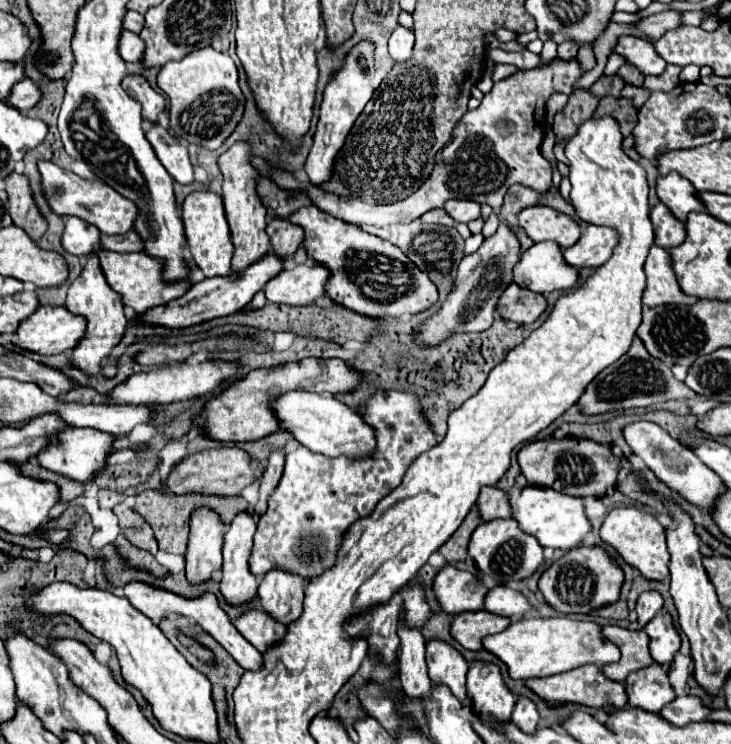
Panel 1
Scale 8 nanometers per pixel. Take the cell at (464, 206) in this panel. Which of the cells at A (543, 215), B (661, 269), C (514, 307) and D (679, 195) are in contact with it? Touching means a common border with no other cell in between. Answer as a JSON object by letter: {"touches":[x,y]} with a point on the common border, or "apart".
{"A":"apart","B":"apart","C":"apart","D":"apart"}

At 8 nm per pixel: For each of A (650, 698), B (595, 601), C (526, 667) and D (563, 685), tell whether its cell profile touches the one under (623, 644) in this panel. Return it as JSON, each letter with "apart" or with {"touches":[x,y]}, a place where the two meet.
{"A":{"touches":[636,670]},"B":"apart","C":{"touches":[614,645]},"D":{"touches":[609,677]}}

